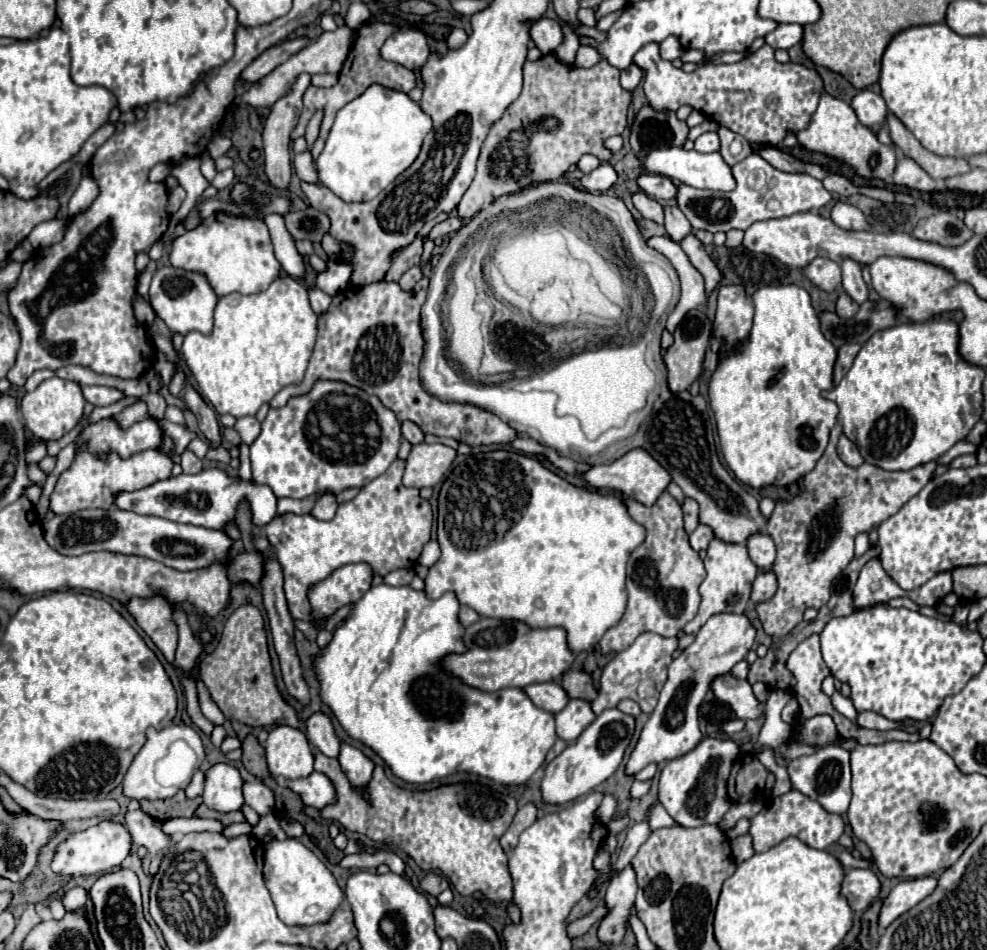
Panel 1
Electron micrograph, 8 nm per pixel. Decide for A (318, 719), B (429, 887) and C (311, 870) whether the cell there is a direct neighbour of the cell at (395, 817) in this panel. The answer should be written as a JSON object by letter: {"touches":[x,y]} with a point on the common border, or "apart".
{"A":{"touches":[324,755]},"B":{"touches":[440,874]},"C":"apart"}

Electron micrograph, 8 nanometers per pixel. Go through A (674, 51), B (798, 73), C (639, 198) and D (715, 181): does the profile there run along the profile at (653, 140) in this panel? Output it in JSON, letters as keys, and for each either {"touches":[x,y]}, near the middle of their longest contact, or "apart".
{"A":"apart","B":{"touches":[659,109]},"C":"apart","D":{"touches":[660,148]}}

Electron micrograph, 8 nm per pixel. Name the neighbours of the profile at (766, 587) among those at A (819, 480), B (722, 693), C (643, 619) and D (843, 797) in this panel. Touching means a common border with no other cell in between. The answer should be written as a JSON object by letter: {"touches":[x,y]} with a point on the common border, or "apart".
{"A":{"touches":[775,590]},"B":"apart","C":"apart","D":"apart"}

